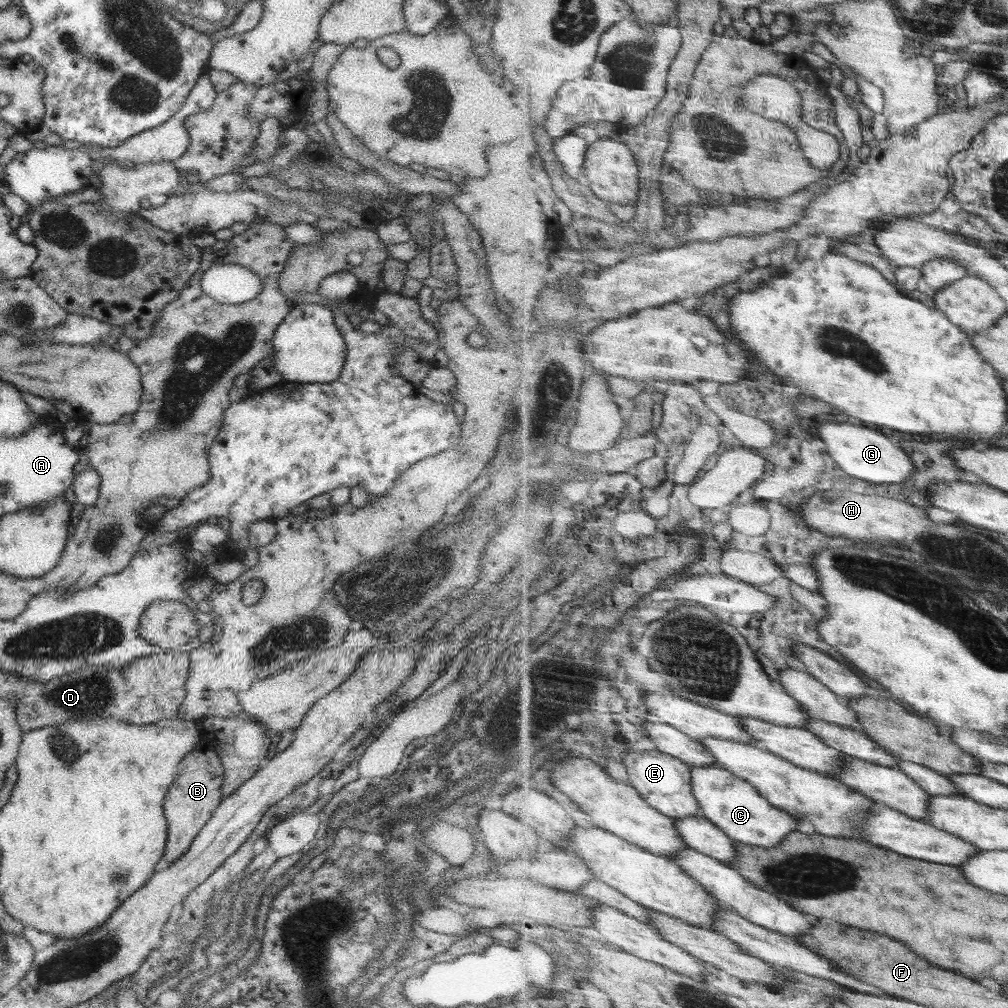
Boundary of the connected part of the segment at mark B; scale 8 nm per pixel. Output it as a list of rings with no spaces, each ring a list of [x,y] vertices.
[[[201,718],[194,720],[194,724],[201,731],[200,740],[181,760],[178,778],[167,790],[163,800],[164,814],[168,823],[164,856],[171,863],[188,850],[198,832],[210,820],[212,813],[223,800],[221,784],[223,783],[224,764],[214,748],[214,740],[208,740],[201,720]]]

